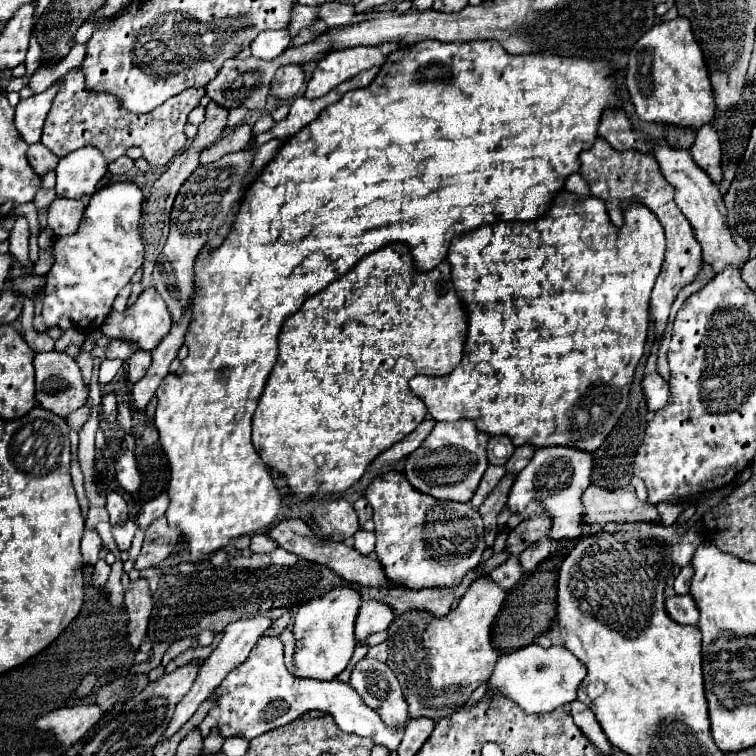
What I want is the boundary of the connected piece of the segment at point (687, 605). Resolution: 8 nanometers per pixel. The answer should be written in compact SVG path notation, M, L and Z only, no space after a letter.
M686 594L686 596L668 596L664 600L664 606L666 606L668 616L678 624L692 624L694 626L694 622L700 618L698 610L696 610L696 604L692 602L690 594Z

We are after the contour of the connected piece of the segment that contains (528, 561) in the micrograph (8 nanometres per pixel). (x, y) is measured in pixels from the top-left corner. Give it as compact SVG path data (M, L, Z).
M548 536L540 538L540 542L536 542L536 546L528 546L528 550L524 550L524 554L518 556L522 572L534 570L544 558L548 558L550 548L552 548L552 542L548 542Z

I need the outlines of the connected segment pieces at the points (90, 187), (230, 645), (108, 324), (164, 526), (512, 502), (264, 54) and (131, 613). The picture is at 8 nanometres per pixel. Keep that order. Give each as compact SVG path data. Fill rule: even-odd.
M80 148L60 158L56 166L56 192L60 198L92 196L106 172L108 162L98 148Z
M256 614L256 616L250 616L250 618L242 618L242 620L232 622L232 624L226 626L224 638L222 638L220 644L214 648L214 652L206 658L206 662L202 664L202 668L200 668L200 672L198 672L198 678L194 680L194 686L190 688L190 692L188 692L188 694L182 698L182 702L176 706L174 718L172 718L170 726L168 726L168 730L164 732L166 738L172 736L174 732L178 732L178 730L184 726L184 722L190 720L190 716L196 712L196 708L198 708L198 706L200 706L200 704L202 704L202 702L204 702L204 700L220 686L220 682L228 676L228 672L234 670L236 666L240 666L240 664L248 658L252 646L260 640L260 636L262 636L270 626L272 626L272 618L262 616L262 614Z
M152 286L144 290L136 304L126 312L112 312L100 330L108 338L134 340L142 350L154 350L168 334L170 326L170 312Z
M160 516L156 518L148 528L146 528L146 538L142 544L142 552L136 558L136 568L146 570L150 566L158 566L164 558L170 556L174 546L180 540L180 530L168 526L166 518Z
M552 446L552 450L536 450L528 466L520 472L520 476L516 476L506 506L512 514L520 516L548 516L552 520L552 528L548 532L550 540L580 540L590 534L586 528L582 528L582 494L590 486L590 474L592 454L568 450L562 446Z
M268 30L264 34L258 34L256 42L252 42L252 56L272 60L278 58L286 48L290 46L290 32L288 30Z
M138 578L130 582L128 590L124 592L124 606L128 612L128 640L134 650L142 644L148 628L148 618L152 612L152 592L148 588L146 578Z

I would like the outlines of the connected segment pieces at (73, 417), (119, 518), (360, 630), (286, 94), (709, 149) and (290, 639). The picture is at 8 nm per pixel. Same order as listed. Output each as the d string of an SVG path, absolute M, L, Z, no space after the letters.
M86 404L86 406L82 406L82 408L78 408L77 410L74 410L74 412L70 413L66 417L66 422L68 422L74 430L80 430L82 424L86 422L88 414L90 414L90 408L88 408L88 404Z
M108 492L106 510L110 514L110 524L112 526L120 526L128 520L128 506L126 506L126 502L122 500L122 496L118 492Z
M368 600L360 604L360 612L356 616L356 640L366 640L368 636L382 632L394 620L394 612L390 606L382 602Z
M296 64L282 66L282 68L278 68L278 72L272 78L270 94L280 100L292 100L302 90L304 78L306 78L306 74L304 74L302 66L296 66Z
M706 124L698 134L696 134L696 142L690 148L690 154L694 158L694 162L710 176L710 180L714 184L722 182L722 150L720 150L720 140L716 130Z
M285 629L280 635L279 639L284 647L284 661L288 671L293 674L293 652L295 648L295 640L291 631Z

